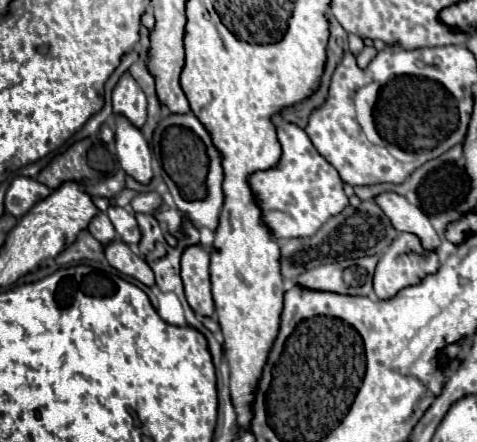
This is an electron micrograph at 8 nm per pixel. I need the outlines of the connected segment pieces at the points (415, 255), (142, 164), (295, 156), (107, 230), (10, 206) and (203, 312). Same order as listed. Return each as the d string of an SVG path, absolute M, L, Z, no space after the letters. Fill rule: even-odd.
M399 233L379 259L373 287L379 299L397 295L403 287L415 285L425 275L437 271L437 253L421 249L417 237L411 233Z
M115 117L115 125L115 147L121 169L141 185L149 185L153 179L151 151L141 131L135 129L125 117Z
M277 119L275 129L283 151L279 163L267 171L251 173L247 183L261 207L261 221L275 239L311 237L329 217L341 213L349 205L349 199L343 193L343 181L337 169L315 151L311 139L299 125Z
M97 213L97 215L91 219L87 231L89 231L99 243L103 243L103 245L107 245L107 243L111 243L111 241L117 239L115 227L113 227L113 223L109 221L109 217L107 217L105 213Z
M17 177L5 193L5 209L17 219L21 219L37 201L43 201L45 197L49 197L49 193L51 191L35 179Z
M203 245L185 249L181 257L181 277L191 309L201 317L213 317L215 309L209 293L209 255Z

